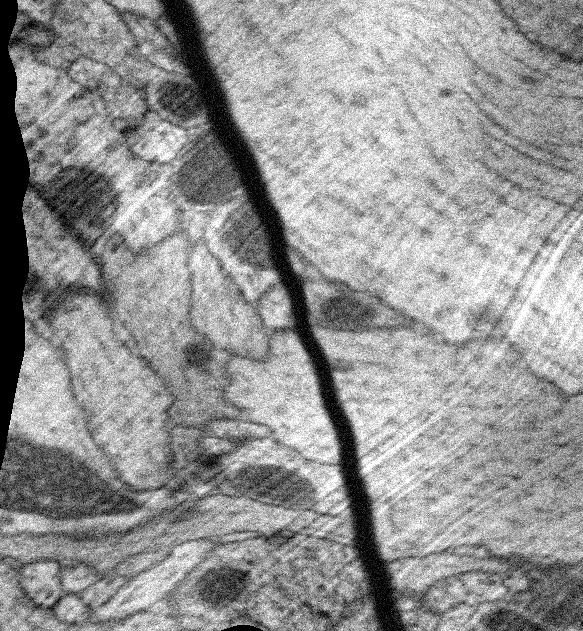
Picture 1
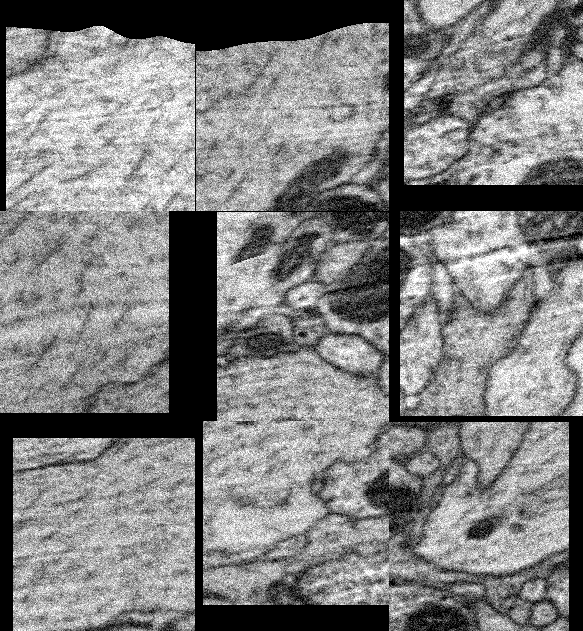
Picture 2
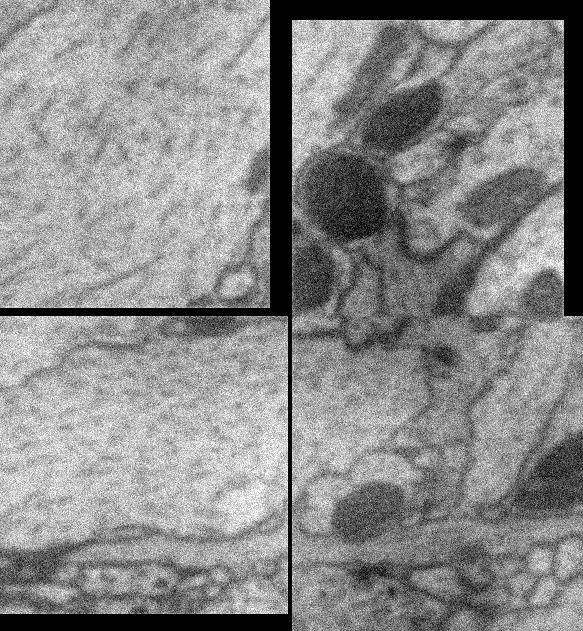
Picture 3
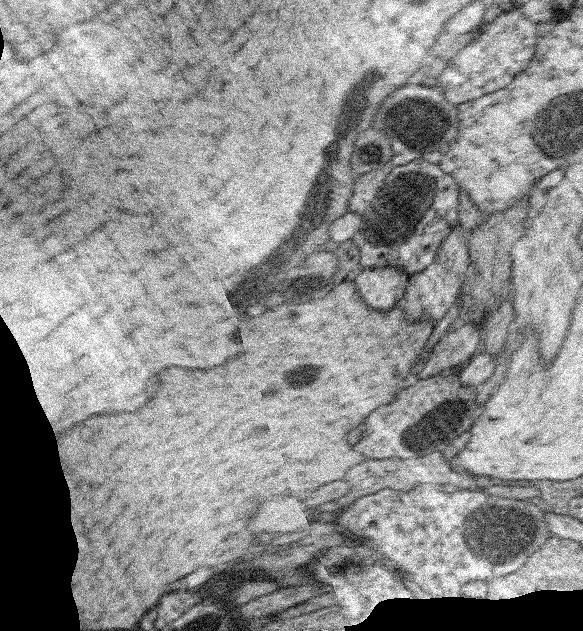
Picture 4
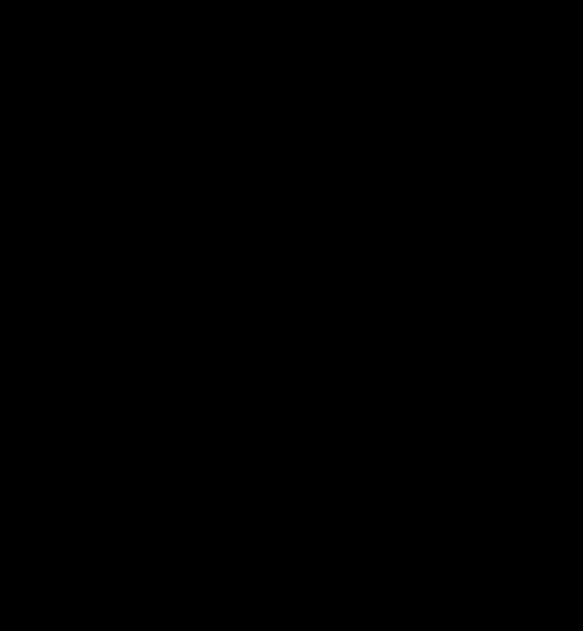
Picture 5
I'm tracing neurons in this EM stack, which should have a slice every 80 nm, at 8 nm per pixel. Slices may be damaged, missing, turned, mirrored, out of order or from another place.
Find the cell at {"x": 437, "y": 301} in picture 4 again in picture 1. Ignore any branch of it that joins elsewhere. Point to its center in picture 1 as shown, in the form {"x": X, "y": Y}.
{"x": 217, "y": 310}

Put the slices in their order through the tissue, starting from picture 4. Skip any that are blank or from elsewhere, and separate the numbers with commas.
4, 2, 1, 3

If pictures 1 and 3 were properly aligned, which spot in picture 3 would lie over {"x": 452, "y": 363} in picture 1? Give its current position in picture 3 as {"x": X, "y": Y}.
{"x": 131, "y": 360}

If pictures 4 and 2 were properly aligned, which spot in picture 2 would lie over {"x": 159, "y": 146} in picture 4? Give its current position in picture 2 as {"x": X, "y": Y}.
{"x": 79, "y": 161}

